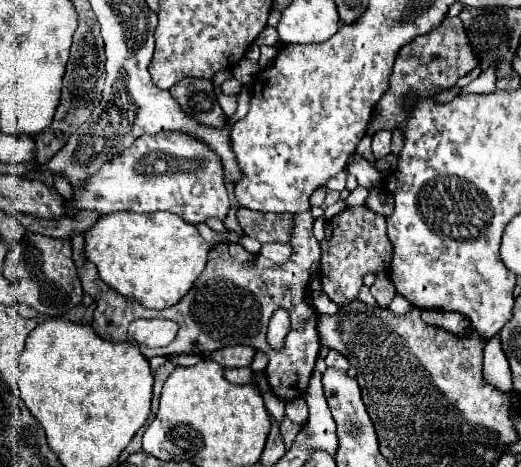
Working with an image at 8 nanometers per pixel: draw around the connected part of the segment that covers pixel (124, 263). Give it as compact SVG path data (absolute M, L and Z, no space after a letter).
M120 211L100 217L84 231L84 253L96 265L100 279L148 309L166 309L184 297L204 271L208 251L210 245L200 239L196 227L172 213L144 215Z

